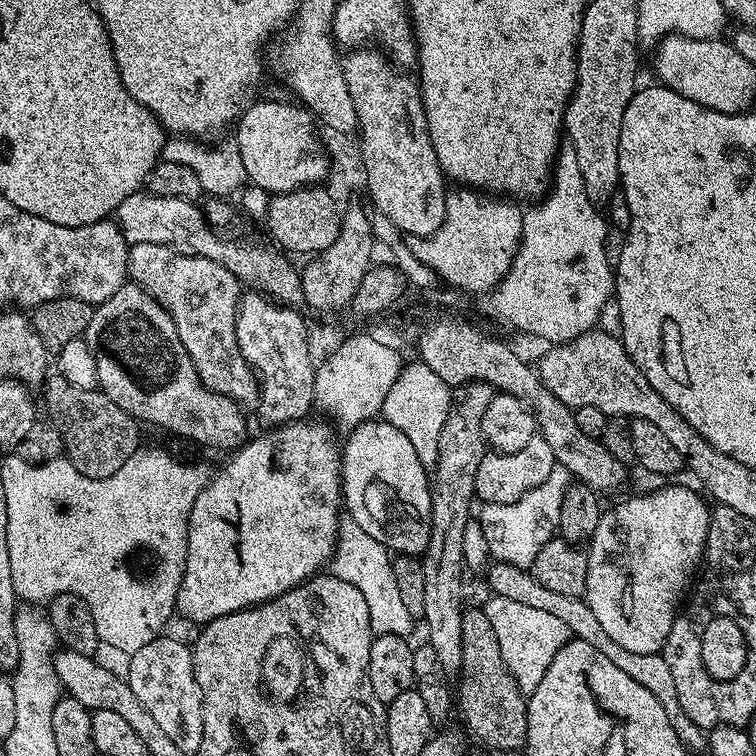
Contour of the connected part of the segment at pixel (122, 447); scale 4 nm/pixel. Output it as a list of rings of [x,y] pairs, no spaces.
[[[53,371],[42,385],[44,391],[44,404],[48,407],[47,419],[55,424],[64,439],[63,455],[71,460],[73,466],[86,478],[101,480],[126,458],[130,458],[141,447],[141,425],[122,406],[110,402],[106,394],[96,388],[82,390],[78,386],[70,386],[62,374]]]

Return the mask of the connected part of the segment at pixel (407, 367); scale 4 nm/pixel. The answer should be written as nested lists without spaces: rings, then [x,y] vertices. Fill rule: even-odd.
[[[413,360],[413,364],[405,363],[401,367],[398,382],[394,382],[386,396],[382,420],[406,434],[425,468],[432,470],[438,462],[438,438],[442,438],[442,426],[452,405],[452,388],[442,382],[442,378],[438,378],[423,360]]]

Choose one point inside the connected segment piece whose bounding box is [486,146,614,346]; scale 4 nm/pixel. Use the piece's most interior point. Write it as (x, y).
(561, 278)

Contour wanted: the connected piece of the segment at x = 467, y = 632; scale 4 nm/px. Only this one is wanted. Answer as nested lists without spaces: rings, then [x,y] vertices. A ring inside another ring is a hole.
[[[469,607],[462,618],[462,666],[458,677],[460,696],[458,692],[458,712],[464,715],[463,727],[469,733],[473,732],[488,748],[497,748],[500,752],[512,752],[523,749],[528,739],[528,702],[521,692],[514,674],[503,661],[498,637],[494,634],[494,627],[490,624],[483,607]]]

